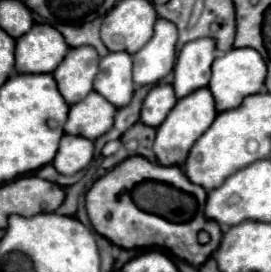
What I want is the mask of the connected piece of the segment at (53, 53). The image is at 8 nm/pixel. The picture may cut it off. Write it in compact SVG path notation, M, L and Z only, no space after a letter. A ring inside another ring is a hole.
M46 23L34 25L24 37L16 39L18 73L52 73L66 57L68 45L58 29Z

